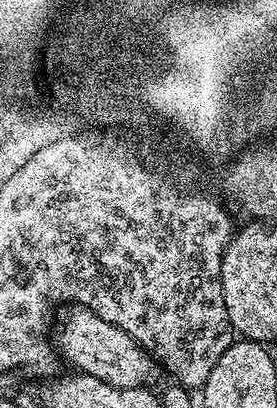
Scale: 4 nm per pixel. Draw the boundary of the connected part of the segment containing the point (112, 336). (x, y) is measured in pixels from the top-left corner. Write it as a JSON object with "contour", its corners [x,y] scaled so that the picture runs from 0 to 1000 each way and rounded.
{"contour":[[[274,748],[245,760],[256,762],[213,809],[206,858],[238,885],[245,877],[271,895],[260,900],[274,909],[350,922],[350,931],[379,931],[379,941],[408,941],[408,951],[527,949],[542,939],[531,934],[556,922],[567,887],[523,850],[462,824],[433,799],[365,784],[365,775],[310,750]]]}

